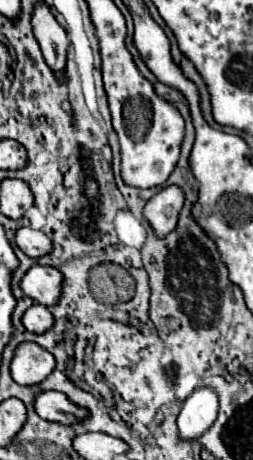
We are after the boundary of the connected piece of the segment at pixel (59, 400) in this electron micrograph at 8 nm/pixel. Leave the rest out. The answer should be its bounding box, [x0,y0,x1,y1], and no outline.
[34,390,86,422]

